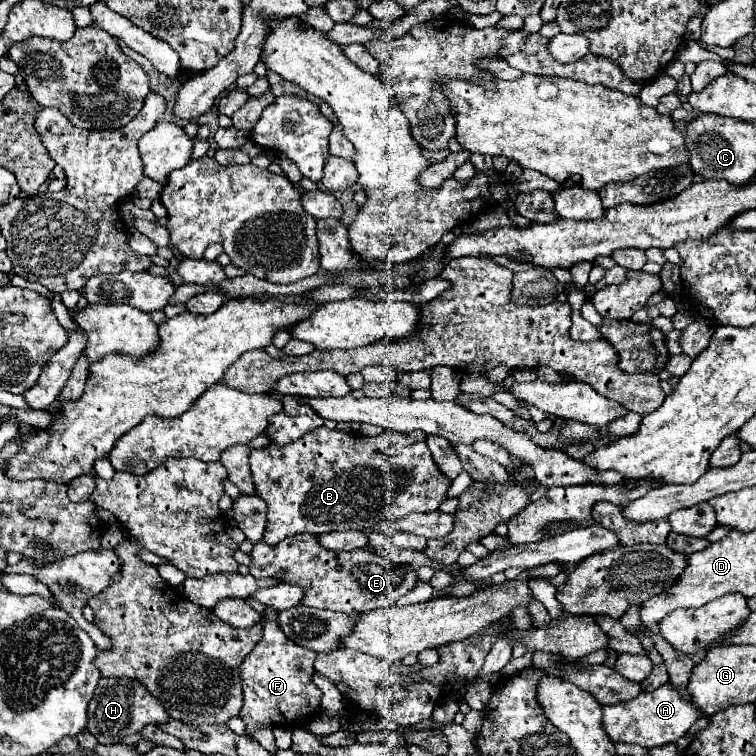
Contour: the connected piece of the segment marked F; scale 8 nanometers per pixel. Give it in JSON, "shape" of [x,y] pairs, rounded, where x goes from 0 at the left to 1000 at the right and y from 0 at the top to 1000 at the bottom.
{"shape":[[[351,802],[348,810],[348,844],[321,873],[319,897],[321,897],[321,939],[319,952],[327,958],[329,974],[343,958],[358,960],[380,960],[380,955],[406,952],[417,942],[422,942],[425,913],[414,905],[414,876],[417,862],[409,857],[398,857],[396,852],[385,849],[369,828],[366,820],[369,810],[361,802]]]}

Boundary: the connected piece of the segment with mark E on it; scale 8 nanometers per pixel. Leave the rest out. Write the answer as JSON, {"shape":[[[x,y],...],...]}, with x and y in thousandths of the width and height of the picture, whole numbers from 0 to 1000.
{"shape":[[[396,706],[377,712],[369,722],[337,720],[332,730],[329,757],[337,765],[364,762],[382,772],[396,772],[406,780],[398,799],[414,804],[435,804],[443,810],[491,810],[501,804],[522,802],[522,796],[538,786],[554,767],[549,749],[544,746],[517,746],[501,733],[485,728],[467,730],[438,730],[427,728],[414,706]]]}

